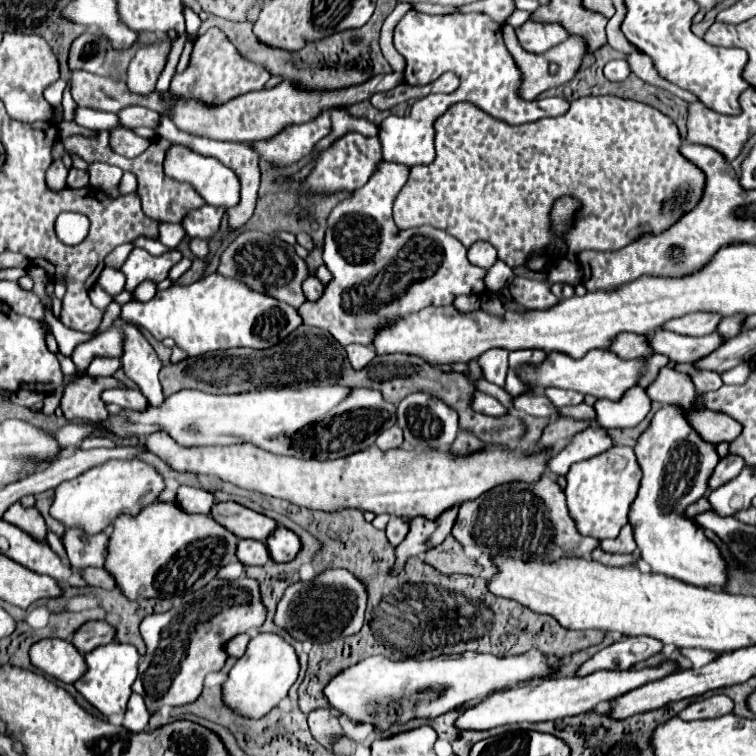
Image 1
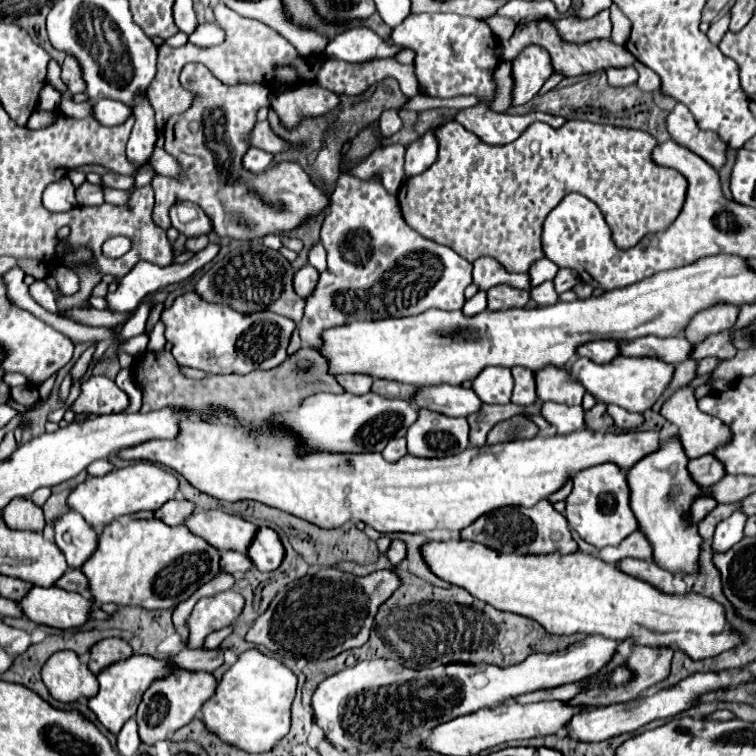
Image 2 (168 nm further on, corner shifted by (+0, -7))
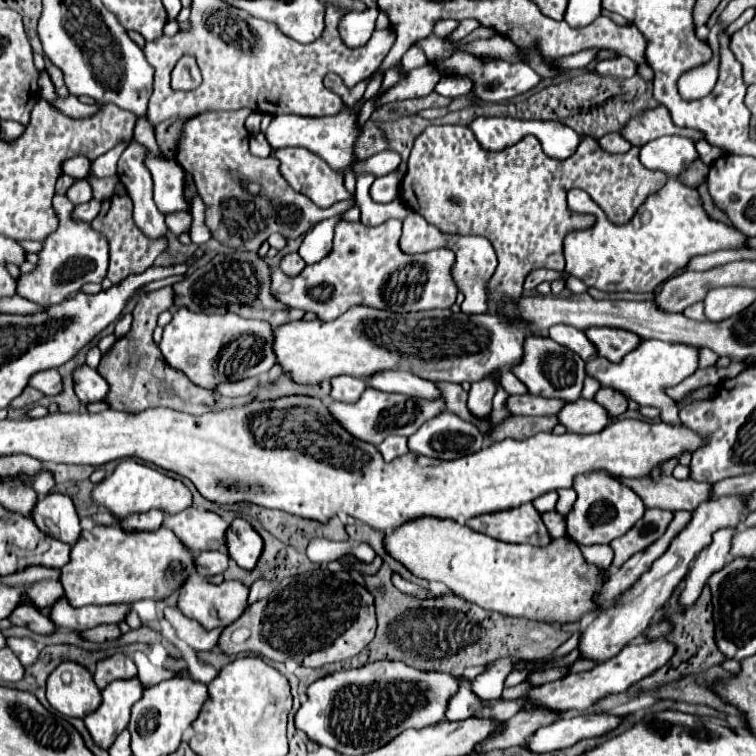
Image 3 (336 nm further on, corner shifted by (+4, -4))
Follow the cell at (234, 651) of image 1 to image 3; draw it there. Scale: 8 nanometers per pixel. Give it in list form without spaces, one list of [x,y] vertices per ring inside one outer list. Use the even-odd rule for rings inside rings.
[[[138,678],[116,680],[102,690],[102,698],[100,708],[88,714],[84,722],[94,744],[108,750],[116,736],[128,726],[130,708],[142,698],[142,686]]]

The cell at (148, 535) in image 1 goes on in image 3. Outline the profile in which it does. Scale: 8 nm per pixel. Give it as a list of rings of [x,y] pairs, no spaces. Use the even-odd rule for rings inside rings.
[[[94,526],[92,530],[82,530],[80,542],[72,546],[70,562],[60,570],[60,584],[74,608],[88,604],[132,604],[144,598],[168,598],[194,572],[194,556],[168,528],[128,534],[118,526]]]

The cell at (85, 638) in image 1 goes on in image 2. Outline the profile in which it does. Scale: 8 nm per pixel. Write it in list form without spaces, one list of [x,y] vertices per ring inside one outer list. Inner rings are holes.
[[[108,637],[108,639],[102,639],[98,641],[96,645],[90,647],[90,661],[88,661],[88,669],[98,675],[104,667],[120,661],[120,659],[126,659],[128,655],[132,655],[132,649],[130,645],[120,639],[120,637]]]

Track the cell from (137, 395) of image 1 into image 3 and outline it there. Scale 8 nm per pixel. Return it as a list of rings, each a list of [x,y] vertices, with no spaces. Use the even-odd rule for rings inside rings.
[[[82,364],[74,370],[74,390],[78,398],[88,404],[104,400],[104,396],[108,394],[108,384],[94,368]]]

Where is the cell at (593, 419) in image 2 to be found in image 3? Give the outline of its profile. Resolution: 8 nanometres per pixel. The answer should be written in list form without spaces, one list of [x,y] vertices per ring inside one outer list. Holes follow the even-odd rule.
[[[600,388],[594,396],[594,400],[598,404],[602,404],[610,416],[618,416],[618,414],[624,414],[626,408],[628,408],[628,398],[622,394],[622,392],[616,392],[612,388]]]

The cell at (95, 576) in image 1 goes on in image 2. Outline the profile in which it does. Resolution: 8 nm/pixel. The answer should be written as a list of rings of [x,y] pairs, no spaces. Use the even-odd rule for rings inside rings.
[[[68,569],[58,581],[56,581],[58,587],[64,587],[66,591],[76,591],[84,597],[90,595],[90,587],[88,587],[88,579],[86,575],[80,571],[80,569]]]

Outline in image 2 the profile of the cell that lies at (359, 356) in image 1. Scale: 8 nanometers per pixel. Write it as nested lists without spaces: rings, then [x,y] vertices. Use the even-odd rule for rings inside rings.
[[[338,375],[336,379],[348,393],[354,393],[354,395],[368,393],[370,385],[372,385],[372,377],[370,375]]]

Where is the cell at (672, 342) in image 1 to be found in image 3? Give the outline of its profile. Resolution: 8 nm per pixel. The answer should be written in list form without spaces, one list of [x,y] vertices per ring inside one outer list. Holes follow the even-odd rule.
[[[596,326],[596,328],[586,328],[584,334],[594,344],[596,354],[604,356],[612,362],[620,362],[622,356],[626,356],[628,352],[632,352],[640,344],[640,338],[634,332],[620,330],[620,328]]]

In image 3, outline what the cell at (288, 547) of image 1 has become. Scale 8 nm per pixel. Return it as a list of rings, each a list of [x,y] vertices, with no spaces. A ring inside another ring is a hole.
[[[236,518],[226,532],[226,548],[228,548],[228,556],[232,560],[236,560],[236,564],[240,568],[252,570],[256,566],[256,560],[262,554],[262,538],[260,534],[244,520],[244,518]]]

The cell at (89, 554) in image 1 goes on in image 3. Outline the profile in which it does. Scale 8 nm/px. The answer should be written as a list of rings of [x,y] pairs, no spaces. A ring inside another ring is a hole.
[[[50,492],[42,500],[38,500],[32,510],[32,520],[44,534],[66,544],[74,544],[82,532],[70,496],[60,492]]]

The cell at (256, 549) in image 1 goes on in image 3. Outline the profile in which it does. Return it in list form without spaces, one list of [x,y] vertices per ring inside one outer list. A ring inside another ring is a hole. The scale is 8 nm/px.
[[[200,552],[196,556],[196,570],[202,576],[222,574],[228,568],[228,554],[226,552]]]

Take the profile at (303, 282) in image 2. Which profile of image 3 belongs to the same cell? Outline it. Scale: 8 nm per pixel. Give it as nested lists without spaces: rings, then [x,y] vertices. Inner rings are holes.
[[[292,252],[292,254],[286,254],[286,256],[282,256],[282,260],[280,260],[280,268],[282,268],[282,272],[284,274],[288,274],[288,276],[296,276],[296,274],[300,274],[302,270],[304,270],[304,260],[296,254],[296,252]]]

